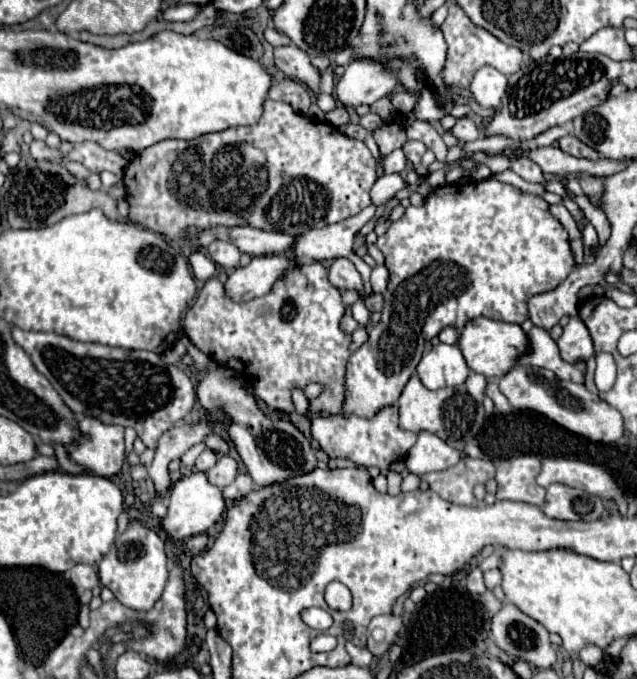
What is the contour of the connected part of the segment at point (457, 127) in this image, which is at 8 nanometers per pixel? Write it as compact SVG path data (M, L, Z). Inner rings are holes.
M460 118L460 120L456 120L456 124L454 124L448 132L452 132L458 140L466 140L466 142L476 140L476 138L480 136L476 124L474 124L470 118Z

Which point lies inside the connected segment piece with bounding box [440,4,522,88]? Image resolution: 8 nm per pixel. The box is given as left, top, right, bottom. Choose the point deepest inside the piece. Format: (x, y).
(469, 48)

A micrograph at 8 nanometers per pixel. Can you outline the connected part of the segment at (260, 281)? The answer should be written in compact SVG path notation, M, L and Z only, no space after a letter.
M284 254L252 258L248 266L238 266L228 276L224 282L226 296L236 302L248 302L252 298L264 296L270 292L272 284L284 276L290 264L292 260L288 260Z

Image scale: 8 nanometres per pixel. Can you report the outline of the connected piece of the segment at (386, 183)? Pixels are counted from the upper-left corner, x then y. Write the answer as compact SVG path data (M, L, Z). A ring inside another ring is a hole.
M384 174L384 176L380 176L380 178L374 182L374 186L372 186L370 191L372 203L375 206L385 204L400 188L404 188L404 184L406 184L406 182L402 180L400 174ZM382 194L386 194L386 196L382 196Z

